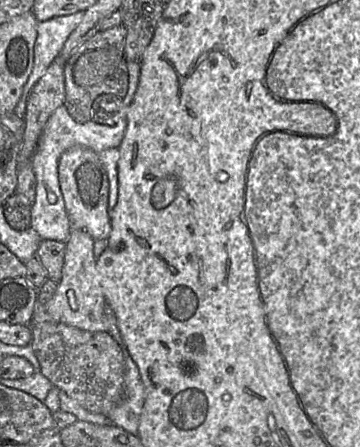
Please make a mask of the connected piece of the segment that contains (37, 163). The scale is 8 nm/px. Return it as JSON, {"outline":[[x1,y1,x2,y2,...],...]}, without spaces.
{"outline":[[127,62,127,66,129,74,128,91,123,98,123,109,113,125,100,124,92,120,86,123,78,123,71,117,64,104,55,109,48,119,32,157,32,168,36,177,36,197,31,206,30,228,34,229,42,240,66,243,71,232,58,177,58,163,61,155,75,146,87,147,99,153,105,149,119,148,122,142,127,126,128,109,139,84,141,63]]}

